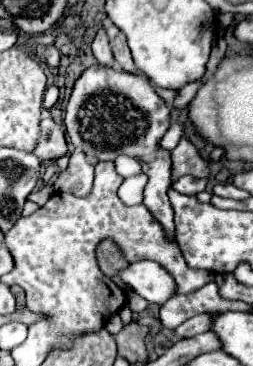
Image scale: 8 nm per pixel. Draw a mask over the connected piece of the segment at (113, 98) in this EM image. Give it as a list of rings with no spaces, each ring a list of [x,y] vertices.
[[[102,65],[86,69],[76,81],[68,99],[64,125],[70,141],[74,141],[76,147],[82,147],[88,157],[98,157],[100,161],[114,161],[118,155],[130,155],[142,161],[148,176],[143,203],[162,225],[166,237],[174,241],[174,211],[168,201],[168,189],[174,187],[182,195],[194,195],[204,191],[208,181],[184,175],[172,185],[170,151],[160,147],[160,139],[170,129],[170,109],[156,95],[150,79]]]

